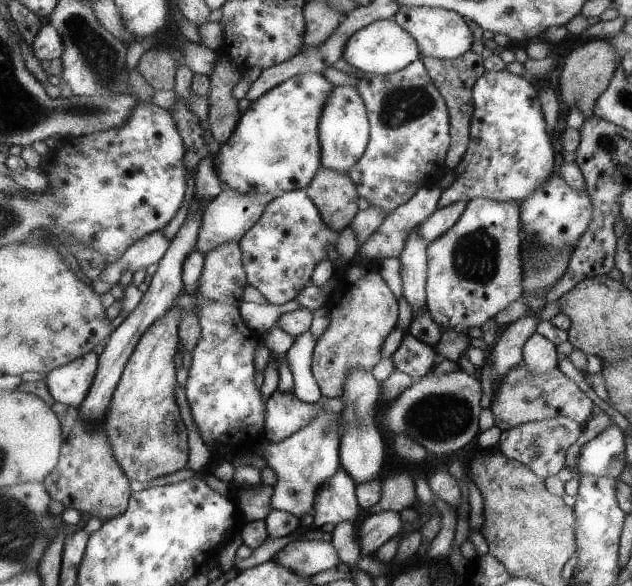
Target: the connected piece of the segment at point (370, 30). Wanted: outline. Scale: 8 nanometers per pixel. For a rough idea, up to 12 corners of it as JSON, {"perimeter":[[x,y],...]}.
{"perimeter":[[389,19],[351,34],[340,59],[385,75],[418,58],[417,41]]}

